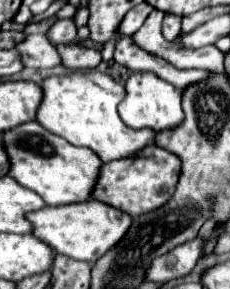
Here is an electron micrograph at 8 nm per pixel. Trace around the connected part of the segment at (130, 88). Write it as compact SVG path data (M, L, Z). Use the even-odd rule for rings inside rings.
M134 72L126 80L126 98L118 106L118 114L122 122L134 130L140 130L140 128L150 128L154 132L172 130L172 128L178 128L184 120L180 98L182 98L180 90L172 88L172 84L160 80L158 76L152 76L150 72Z

